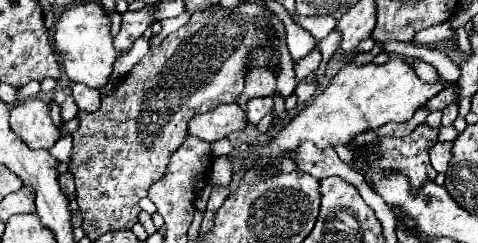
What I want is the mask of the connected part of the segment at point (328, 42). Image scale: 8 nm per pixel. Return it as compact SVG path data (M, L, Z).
M332 31L328 37L324 37L324 39L320 39L320 41L318 41L320 53L322 53L322 63L320 63L318 71L316 71L316 75L318 75L318 85L322 83L322 77L324 77L324 67L326 67L328 59L334 55L334 51L338 49L338 45L340 45L340 33L338 33L338 31Z

